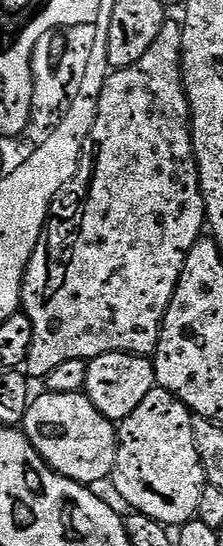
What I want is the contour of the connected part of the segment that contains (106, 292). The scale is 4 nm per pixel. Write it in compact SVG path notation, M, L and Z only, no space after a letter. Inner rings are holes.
M167 21L160 29L156 41L152 41L152 49L148 49L148 53L144 53L144 57L136 61L136 65L120 67L107 74L98 98L94 124L86 135L86 144L82 146L82 156L76 173L50 202L50 214L46 216L42 236L38 239L30 264L26 266L26 275L22 279L21 310L32 323L32 343L24 364L25 374L31 380L42 381L48 373L52 373L52 369L56 369L56 365L64 365L64 361L89 361L109 351L153 356L160 337L164 313L168 313L168 305L180 281L180 273L184 269L188 253L192 245L196 245L196 241L203 238L206 226L206 202L202 196L202 184L198 182L198 161L194 157L190 103L186 99L186 87L182 83L182 25L178 21Z

